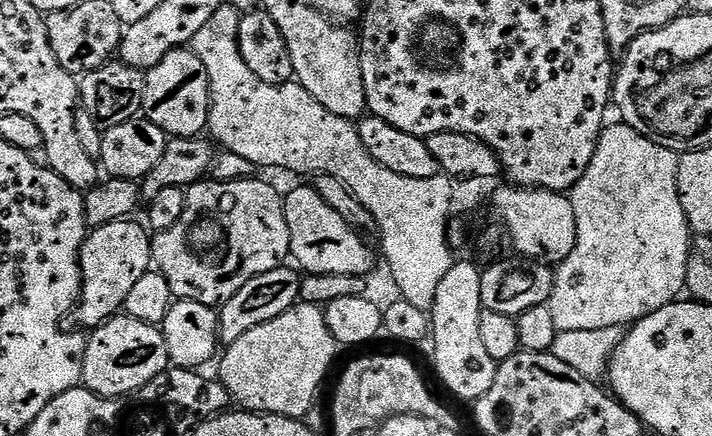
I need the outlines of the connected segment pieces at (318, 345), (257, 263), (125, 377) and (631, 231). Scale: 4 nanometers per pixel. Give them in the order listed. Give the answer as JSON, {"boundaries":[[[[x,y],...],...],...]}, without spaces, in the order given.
{"boundaries":[[[[297,302],[280,317],[254,326],[242,334],[233,344],[227,345],[219,357],[220,380],[228,387],[228,392],[237,400],[241,409],[270,416],[307,417],[311,410],[332,363],[336,360],[338,345],[330,326],[325,309],[318,304]]],[[[205,178],[191,185],[182,218],[170,230],[155,233],[152,259],[170,282],[176,300],[193,300],[219,309],[251,279],[268,274],[289,259],[292,238],[284,213],[284,196],[260,179]]],[[[117,314],[88,336],[82,384],[99,396],[123,398],[165,375],[167,368],[170,361],[163,331],[157,325],[138,322],[133,316]]],[[[623,122],[609,123],[600,134],[600,141],[594,150],[594,158],[590,166],[586,166],[586,174],[578,178],[578,182],[570,190],[570,199],[574,206],[574,218],[576,219],[576,241],[574,250],[555,269],[552,278],[552,293],[547,306],[554,317],[557,332],[566,330],[606,330],[607,328],[624,328],[636,324],[642,318],[662,310],[662,306],[670,306],[681,299],[682,293],[688,286],[688,257],[694,251],[693,233],[688,226],[688,219],[684,213],[684,207],[678,194],[678,162],[680,156],[672,152],[666,146],[658,146],[650,138],[646,138],[638,130],[634,130],[629,124]]]]}

